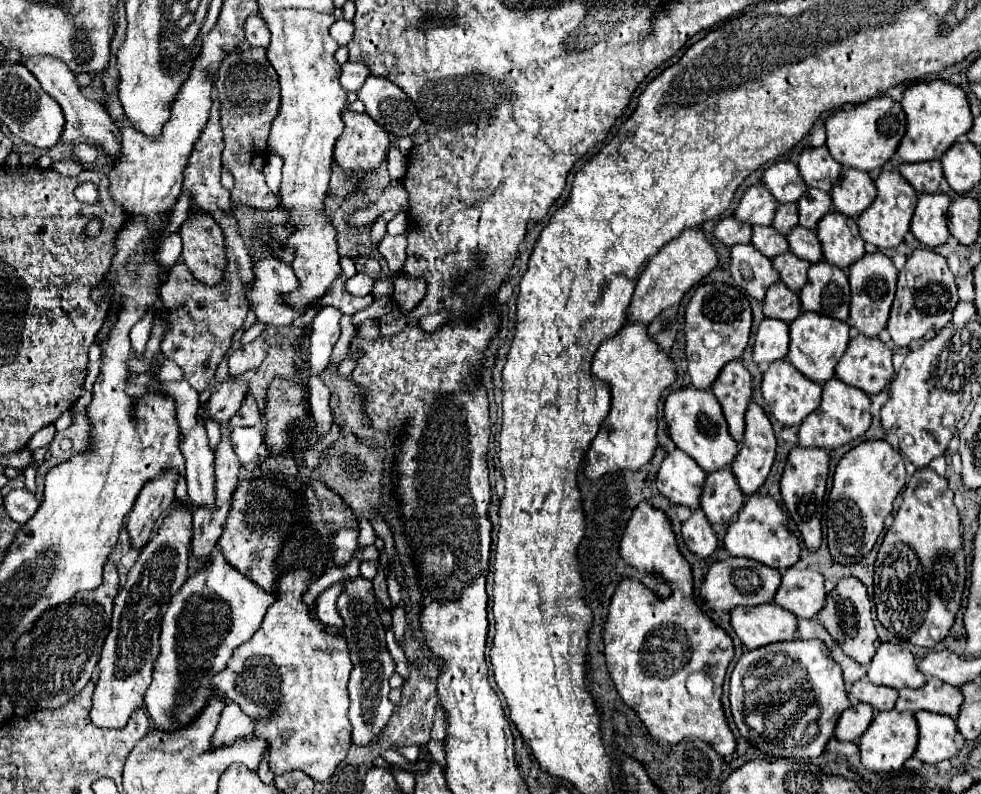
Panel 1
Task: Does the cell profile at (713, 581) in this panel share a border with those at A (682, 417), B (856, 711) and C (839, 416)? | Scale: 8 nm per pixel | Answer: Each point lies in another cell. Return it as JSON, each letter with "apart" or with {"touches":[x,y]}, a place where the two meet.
{"A":"apart","B":"apart","C":"apart"}

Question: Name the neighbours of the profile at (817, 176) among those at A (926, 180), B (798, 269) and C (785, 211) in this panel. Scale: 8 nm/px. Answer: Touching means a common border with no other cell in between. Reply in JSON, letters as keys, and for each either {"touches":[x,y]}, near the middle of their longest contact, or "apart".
{"A":"apart","B":"apart","C":"apart"}

